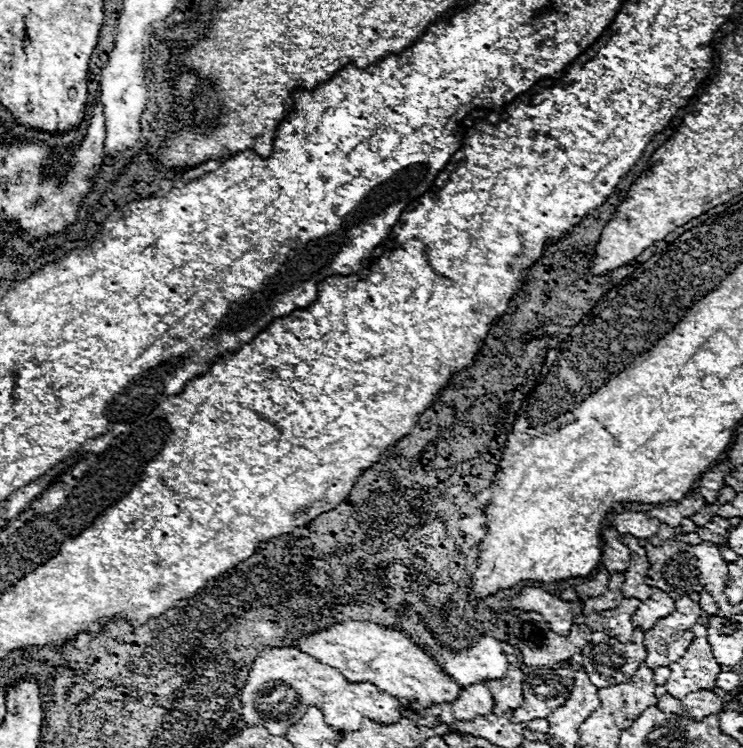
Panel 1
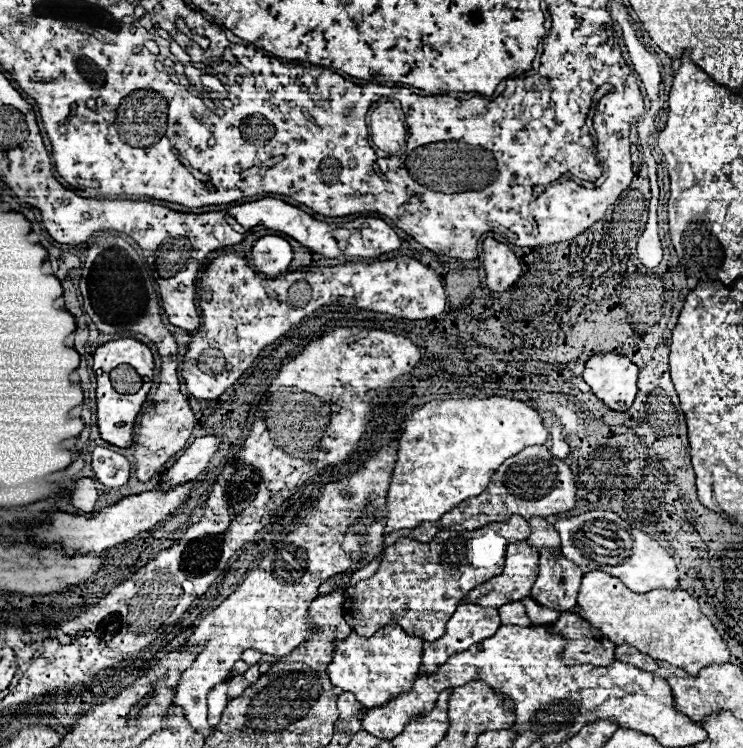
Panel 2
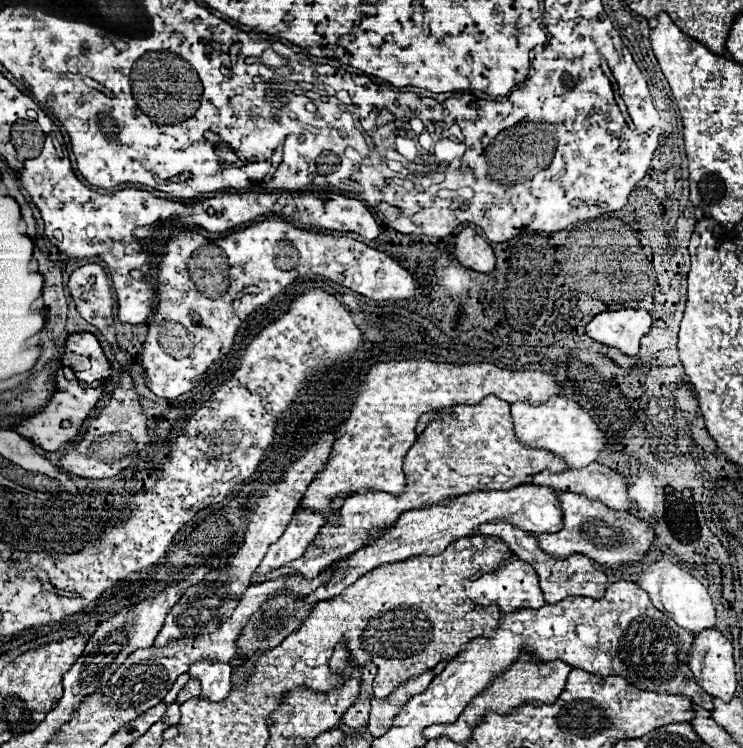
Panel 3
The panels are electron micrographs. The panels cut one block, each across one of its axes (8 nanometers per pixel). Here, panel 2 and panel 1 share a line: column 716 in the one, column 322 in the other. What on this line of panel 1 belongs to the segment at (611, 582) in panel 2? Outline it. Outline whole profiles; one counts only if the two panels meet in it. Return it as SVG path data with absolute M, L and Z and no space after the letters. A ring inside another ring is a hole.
M342 622L330 626L324 632L298 640L298 648L312 654L320 664L340 670L350 682L372 682L382 692L412 704L418 702L424 708L454 702L462 692L458 682L448 678L444 670L402 632L380 628L372 622Z

